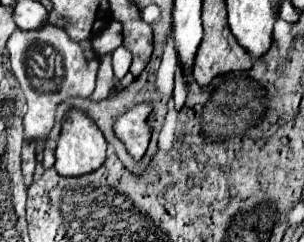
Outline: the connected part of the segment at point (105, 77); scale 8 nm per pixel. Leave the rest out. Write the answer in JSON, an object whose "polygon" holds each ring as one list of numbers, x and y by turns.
{"polygon":[[106,54,102,60,100,60,100,68,98,68,98,78,96,78,96,88,94,88,94,94,90,96,92,102,96,100,104,100,110,92,114,84,114,74,112,74,112,62,110,62,110,54]]}

